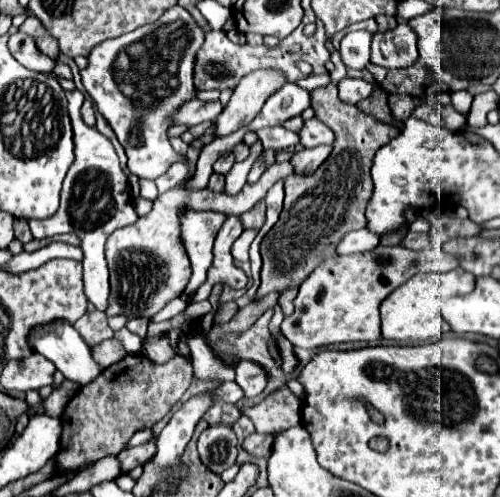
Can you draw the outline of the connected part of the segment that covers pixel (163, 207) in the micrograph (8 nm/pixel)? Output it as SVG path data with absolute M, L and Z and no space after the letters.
M291 160L275 162L273 168L267 168L265 174L255 184L245 184L245 190L241 190L239 196L231 198L225 192L211 192L207 188L203 190L191 190L187 188L187 180L179 182L175 188L159 194L153 202L153 208L149 214L141 216L135 224L127 228L115 230L105 244L105 258L111 272L111 296L109 296L109 308L107 316L123 314L127 318L153 318L161 308L165 308L173 298L181 296L189 278L191 278L191 266L187 252L181 242L181 210L217 210L225 214L243 214L251 210L259 200L265 198L269 188L277 182L293 174L295 168Z

